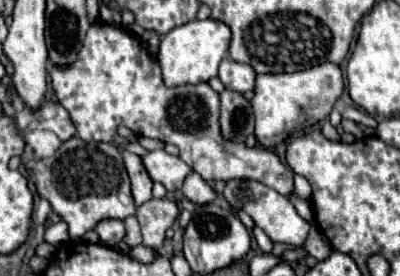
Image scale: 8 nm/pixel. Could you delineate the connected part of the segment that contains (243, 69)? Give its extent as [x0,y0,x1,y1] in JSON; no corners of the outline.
[219,59,255,93]

